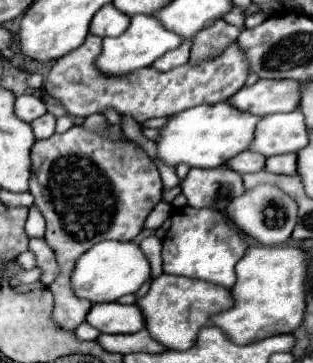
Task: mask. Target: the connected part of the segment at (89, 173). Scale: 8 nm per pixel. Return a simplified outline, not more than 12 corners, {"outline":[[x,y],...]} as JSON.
{"outline":[[121,128],[35,140],[29,192],[61,274],[53,320],[91,310],[75,260],[133,240],[161,202],[155,162]]}

